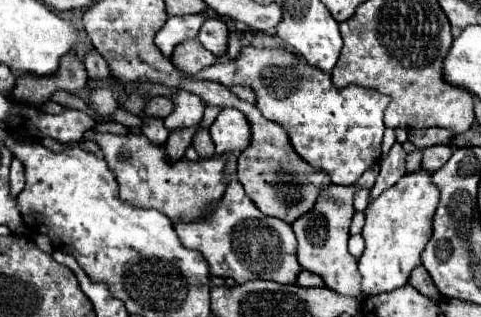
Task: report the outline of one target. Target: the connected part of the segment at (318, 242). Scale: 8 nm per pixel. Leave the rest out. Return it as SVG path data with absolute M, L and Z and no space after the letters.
M379 164L369 168L357 184L353 186L329 186L317 202L313 210L309 210L305 216L301 216L293 226L293 232L297 236L297 260L303 270L313 272L321 276L327 288L343 294L343 296L357 296L359 294L359 270L357 270L357 260L349 254L347 250L347 240L349 240L349 224L355 214L353 208L353 194L357 186L363 188L373 188L375 178L379 174Z

